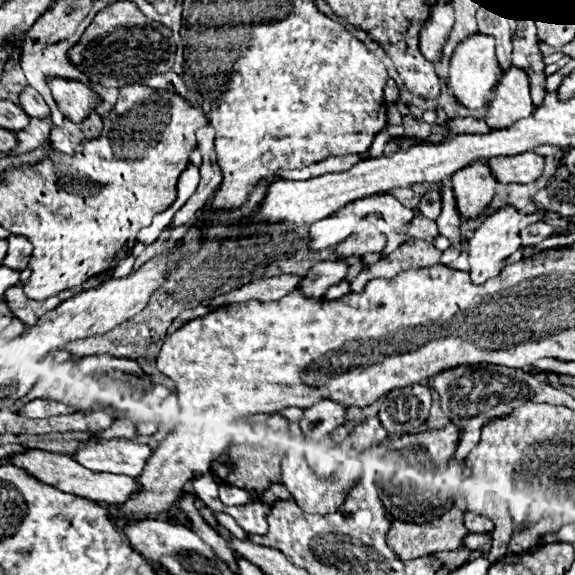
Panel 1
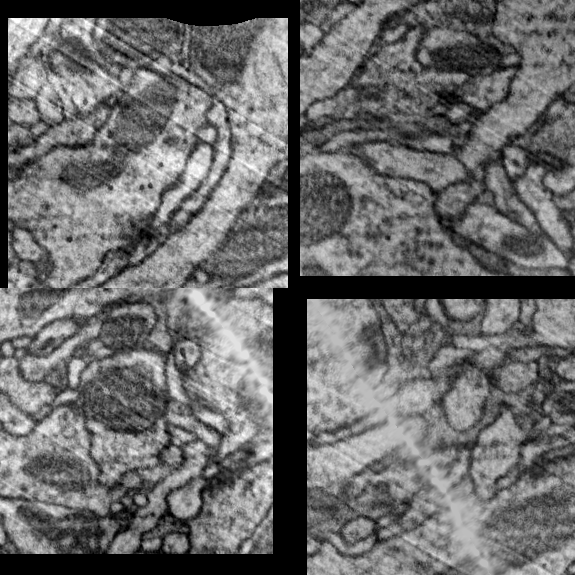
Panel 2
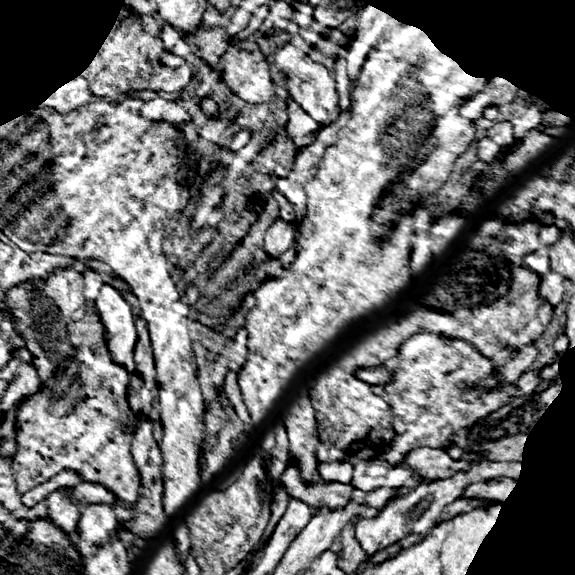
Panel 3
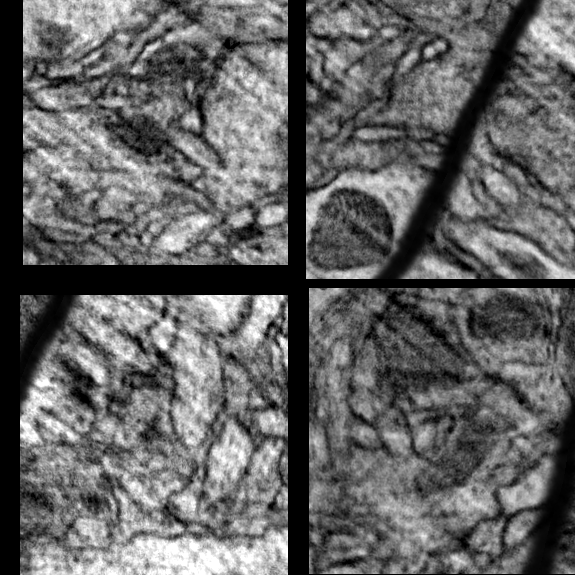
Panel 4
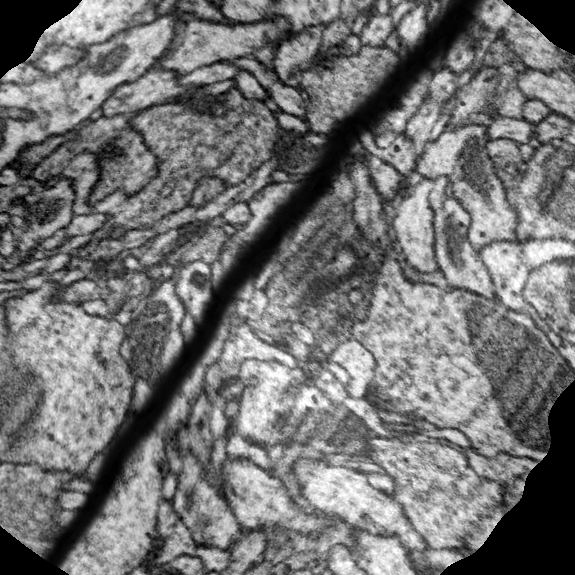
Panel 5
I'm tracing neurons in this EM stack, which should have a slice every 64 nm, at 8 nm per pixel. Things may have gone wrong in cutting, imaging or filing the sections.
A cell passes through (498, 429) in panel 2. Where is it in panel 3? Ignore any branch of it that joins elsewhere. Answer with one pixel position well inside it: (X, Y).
(309, 85)

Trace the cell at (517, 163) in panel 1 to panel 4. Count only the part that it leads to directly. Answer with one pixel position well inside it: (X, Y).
(273, 422)

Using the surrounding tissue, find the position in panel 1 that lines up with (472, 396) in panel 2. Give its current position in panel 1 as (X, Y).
(478, 177)

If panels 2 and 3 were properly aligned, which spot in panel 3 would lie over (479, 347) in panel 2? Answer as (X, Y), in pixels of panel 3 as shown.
(232, 35)

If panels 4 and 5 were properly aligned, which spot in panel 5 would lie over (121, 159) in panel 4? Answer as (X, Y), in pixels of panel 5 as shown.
(88, 238)

